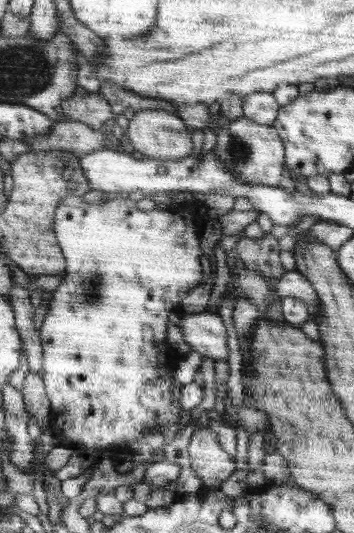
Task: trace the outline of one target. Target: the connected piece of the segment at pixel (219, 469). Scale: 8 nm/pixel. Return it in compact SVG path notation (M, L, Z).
M211 429L194 431L188 446L191 469L203 481L204 488L219 490L235 471L235 459L223 451Z

